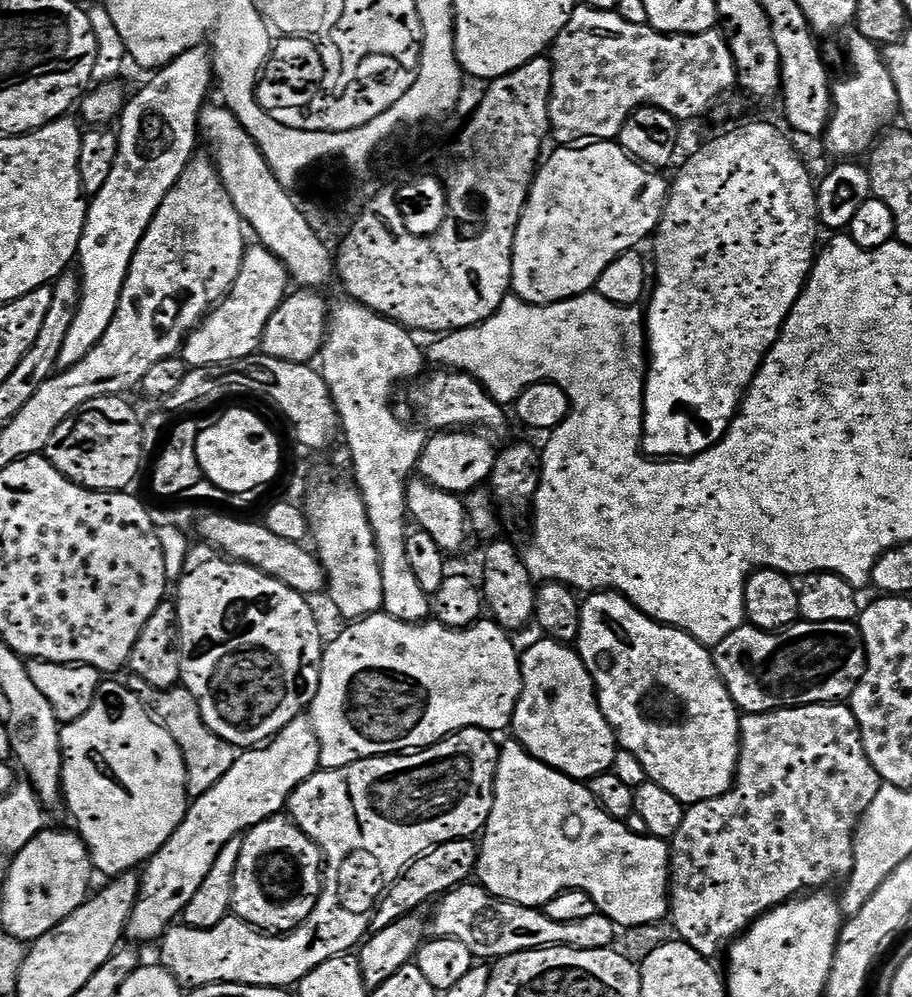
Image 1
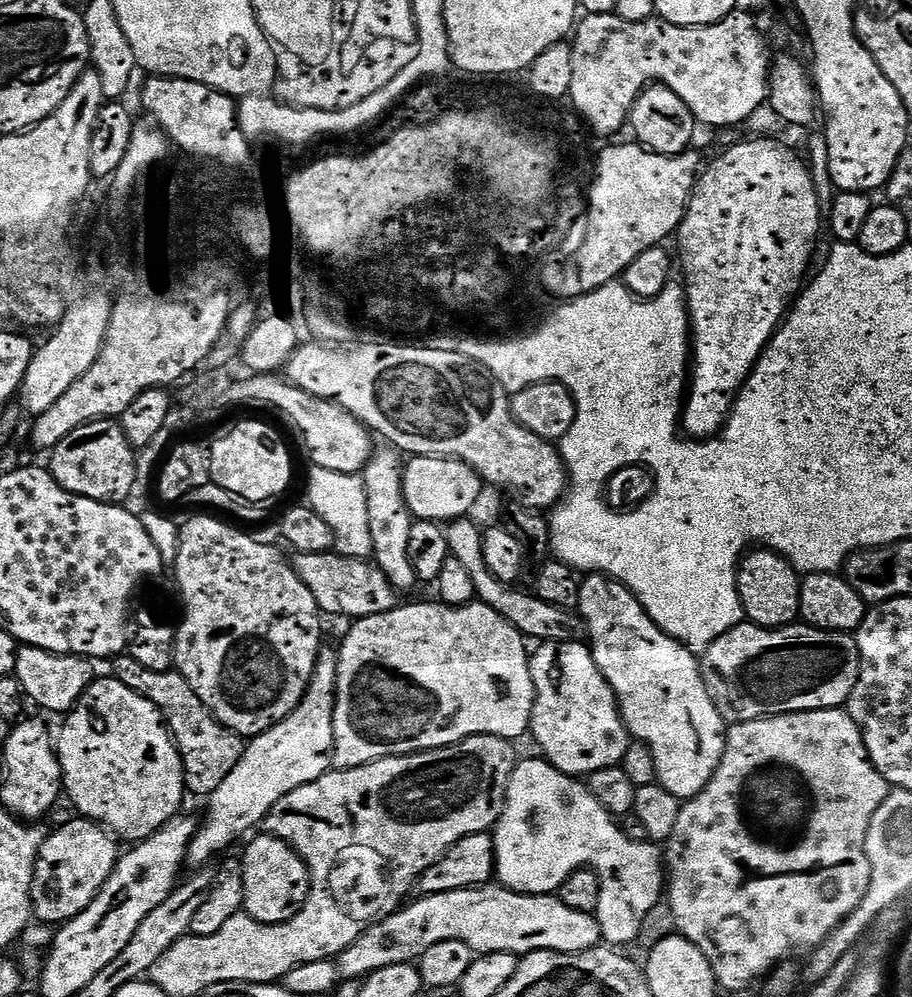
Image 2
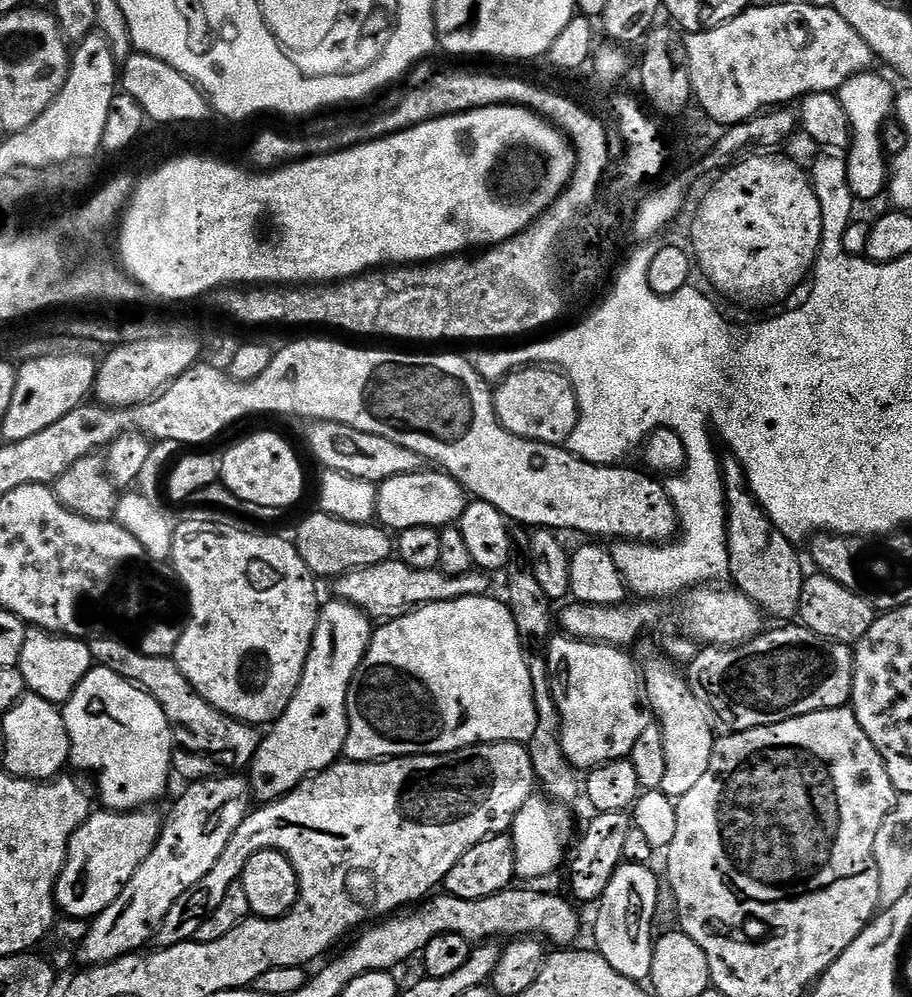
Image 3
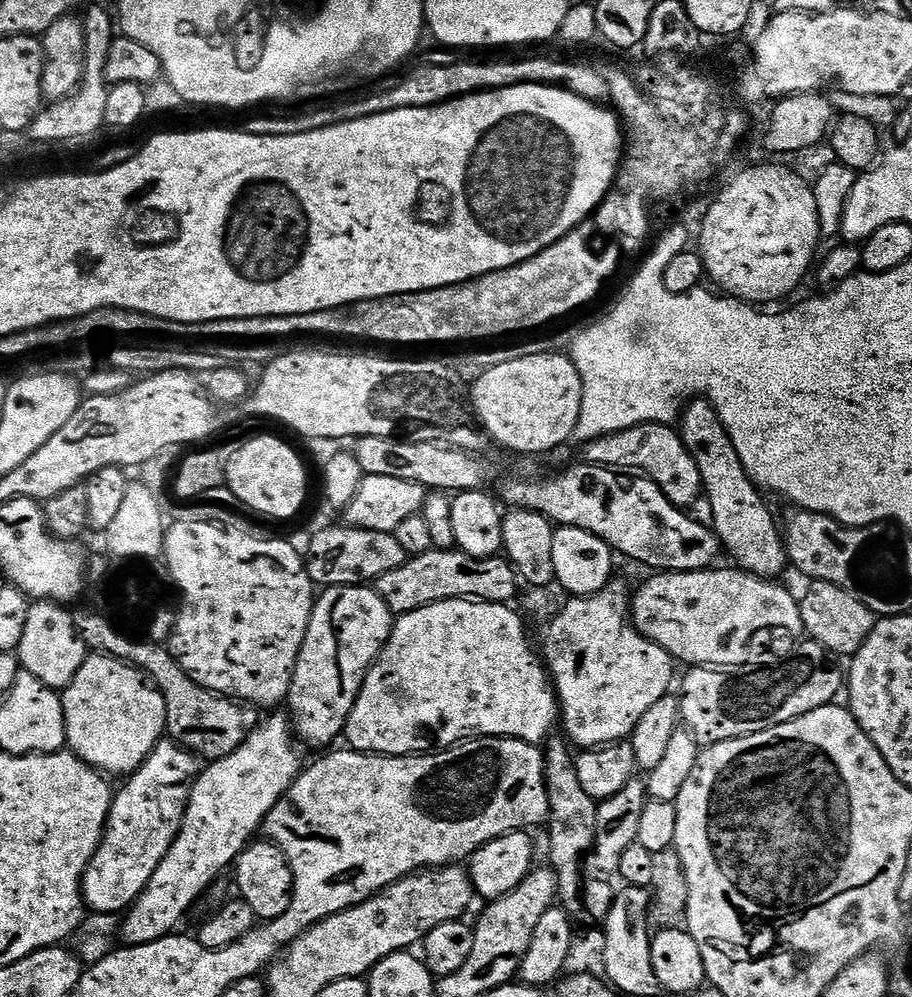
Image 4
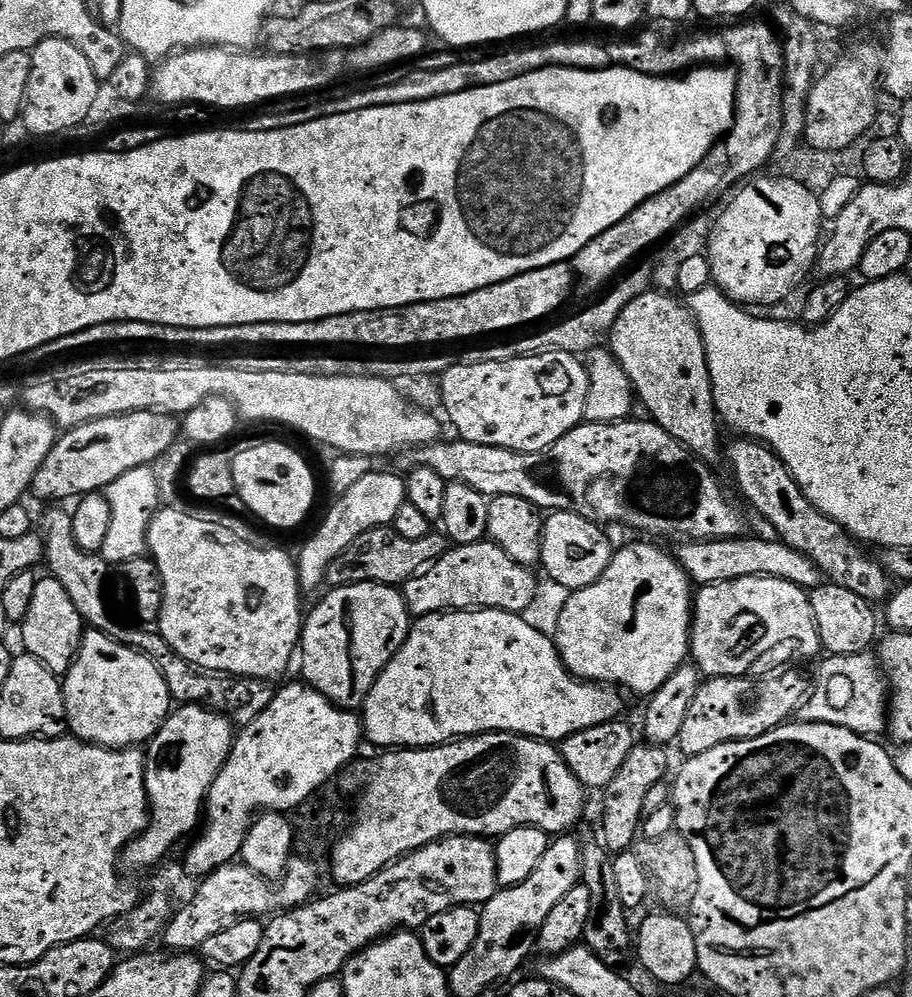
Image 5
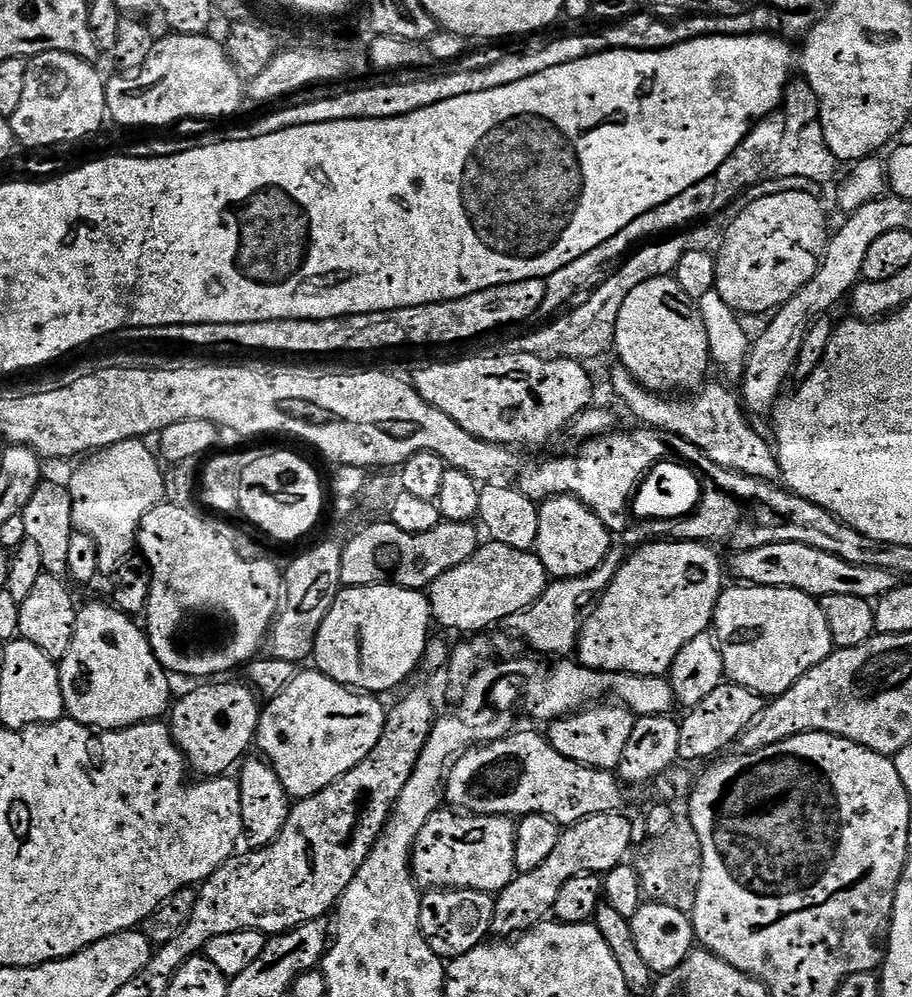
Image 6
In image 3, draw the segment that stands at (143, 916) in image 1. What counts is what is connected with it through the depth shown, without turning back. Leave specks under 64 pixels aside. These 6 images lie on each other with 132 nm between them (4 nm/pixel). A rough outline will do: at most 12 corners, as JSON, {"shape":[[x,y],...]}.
{"shape":[[320,609],[290,706],[252,755],[278,800],[341,759],[348,691],[373,621]]}

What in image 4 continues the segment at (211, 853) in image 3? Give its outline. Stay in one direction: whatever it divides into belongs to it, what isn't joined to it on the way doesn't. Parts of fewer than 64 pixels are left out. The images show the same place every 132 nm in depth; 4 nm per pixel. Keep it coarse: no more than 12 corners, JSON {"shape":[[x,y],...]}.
{"shape":[[265,715],[197,776],[180,832],[123,917],[125,945],[173,935],[300,775]]}

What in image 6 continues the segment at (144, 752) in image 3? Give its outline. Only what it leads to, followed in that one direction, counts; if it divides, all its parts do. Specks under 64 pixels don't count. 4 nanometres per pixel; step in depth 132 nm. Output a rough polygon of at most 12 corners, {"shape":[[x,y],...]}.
{"shape":[[79,609],[64,711],[93,730],[156,722],[173,699],[145,629]]}

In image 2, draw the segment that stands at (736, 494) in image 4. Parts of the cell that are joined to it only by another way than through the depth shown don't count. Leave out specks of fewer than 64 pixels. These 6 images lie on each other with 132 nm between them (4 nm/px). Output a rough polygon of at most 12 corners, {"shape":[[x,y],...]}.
{"shape":[[752,550],[736,570],[743,615],[784,628],[800,615],[802,576]]}

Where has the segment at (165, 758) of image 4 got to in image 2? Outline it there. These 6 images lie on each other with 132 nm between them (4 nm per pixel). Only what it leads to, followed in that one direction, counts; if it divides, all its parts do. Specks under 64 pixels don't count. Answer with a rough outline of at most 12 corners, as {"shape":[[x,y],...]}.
{"shape":[[99,823],[45,835],[31,910],[59,926],[94,902],[122,855]]}

